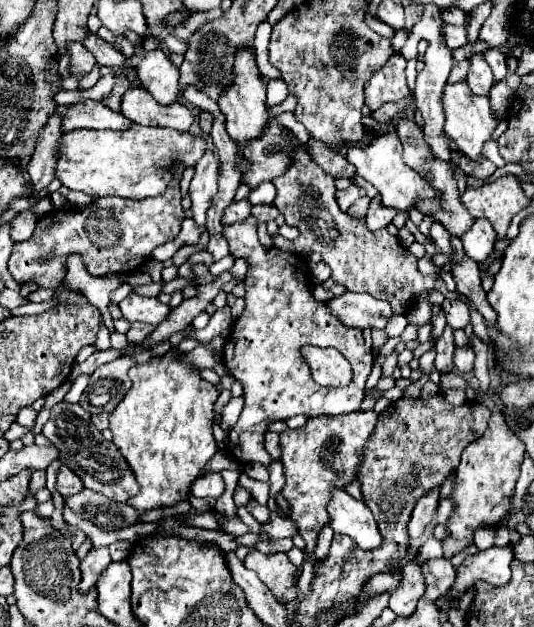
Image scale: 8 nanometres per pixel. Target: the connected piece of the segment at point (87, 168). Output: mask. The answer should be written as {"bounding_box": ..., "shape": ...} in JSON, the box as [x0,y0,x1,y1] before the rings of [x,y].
{"bounding_box":[54,125,206,199],"shape":[[[132,125],[126,131],[92,131],[76,129],[60,137],[60,157],[54,177],[72,191],[82,191],[96,197],[126,197],[148,199],[164,193],[172,181],[170,165],[182,161],[184,167],[194,167],[206,151],[206,141],[188,131],[168,131],[160,127]]]}

